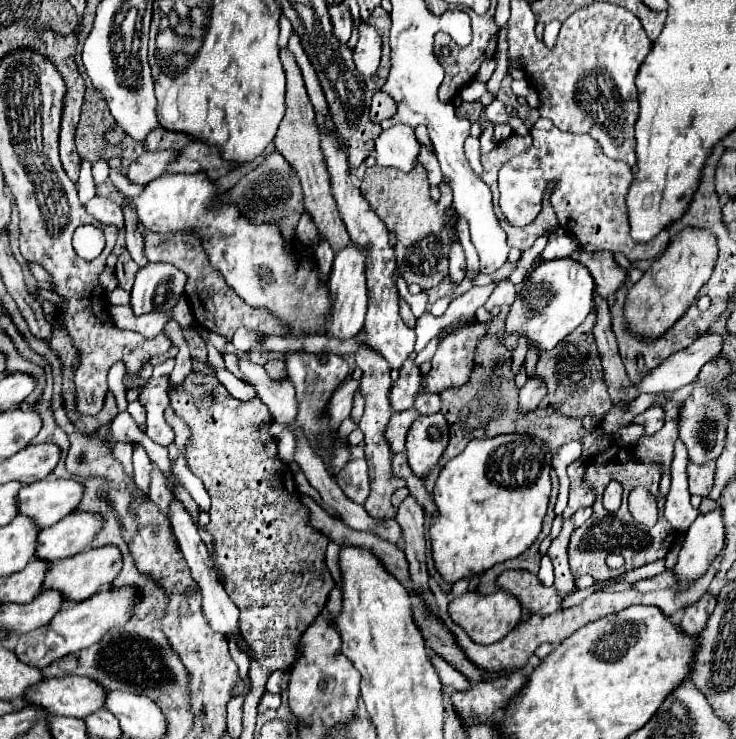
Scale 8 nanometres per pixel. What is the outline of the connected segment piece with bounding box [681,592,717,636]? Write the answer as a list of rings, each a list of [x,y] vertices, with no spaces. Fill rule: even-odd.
[[[709,592],[703,594],[699,602],[689,604],[685,608],[685,614],[683,614],[683,620],[681,620],[681,628],[685,630],[685,634],[689,634],[689,636],[699,634],[703,630],[707,618],[709,618],[709,614],[713,612],[715,604],[717,604],[717,598]]]

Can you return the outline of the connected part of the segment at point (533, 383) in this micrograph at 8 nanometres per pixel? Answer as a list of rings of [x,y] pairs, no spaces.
[[[539,374],[527,376],[527,382],[519,390],[519,410],[535,410],[539,402],[547,396],[547,384]]]

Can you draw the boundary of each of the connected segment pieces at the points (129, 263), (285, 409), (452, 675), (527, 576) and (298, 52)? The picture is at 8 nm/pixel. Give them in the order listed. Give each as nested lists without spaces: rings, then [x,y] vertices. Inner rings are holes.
[[[125,250],[119,260],[117,260],[117,266],[115,266],[115,276],[119,280],[119,286],[123,290],[131,290],[133,286],[133,278],[135,278],[135,270],[139,270],[139,266],[133,262],[133,258],[129,256],[129,252]]]
[[[239,358],[239,370],[247,378],[247,384],[251,384],[257,390],[259,398],[269,406],[275,422],[285,424],[295,418],[295,390],[291,388],[291,382],[271,380],[263,366],[253,364],[247,358]]]
[[[433,650],[429,651],[429,656],[431,656],[431,662],[433,666],[437,668],[439,672],[439,678],[443,682],[443,686],[449,686],[449,688],[455,688],[459,692],[465,692],[471,688],[471,682],[467,678],[463,678],[463,674],[459,670],[455,670],[451,664],[447,664],[439,654],[435,654]]]
[[[505,570],[501,576],[497,576],[497,586],[519,598],[521,606],[531,614],[547,616],[561,610],[563,598],[557,594],[557,590],[545,586],[527,570]]]
[[[291,36],[291,40],[289,40],[289,50],[293,52],[293,56],[295,56],[295,60],[297,60],[297,64],[299,64],[301,72],[303,72],[305,88],[307,88],[307,94],[309,94],[313,106],[315,106],[315,112],[317,112],[317,124],[319,124],[319,128],[321,128],[321,126],[325,124],[325,116],[327,116],[327,102],[325,102],[323,90],[321,90],[321,86],[319,86],[317,74],[315,74],[311,62],[307,60],[307,56],[303,54],[303,48],[299,46],[299,38]]]

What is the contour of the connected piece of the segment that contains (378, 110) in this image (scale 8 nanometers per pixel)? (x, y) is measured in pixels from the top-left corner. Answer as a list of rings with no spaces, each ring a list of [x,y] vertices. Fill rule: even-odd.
[[[377,92],[373,96],[373,104],[371,104],[371,120],[373,122],[381,122],[385,118],[393,118],[397,114],[397,106],[395,106],[395,100],[385,94],[385,92]]]

